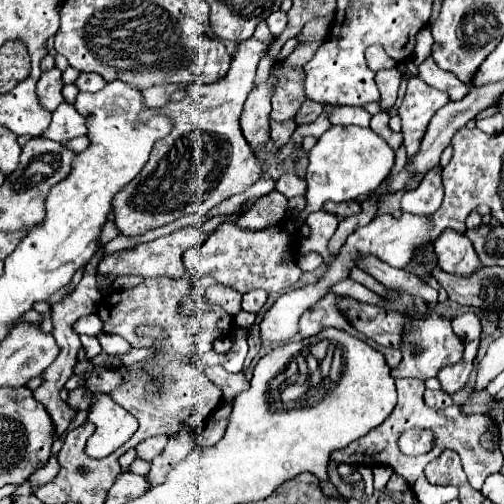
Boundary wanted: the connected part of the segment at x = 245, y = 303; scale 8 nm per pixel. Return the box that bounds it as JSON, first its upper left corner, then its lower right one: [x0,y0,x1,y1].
[242,289,268,313]

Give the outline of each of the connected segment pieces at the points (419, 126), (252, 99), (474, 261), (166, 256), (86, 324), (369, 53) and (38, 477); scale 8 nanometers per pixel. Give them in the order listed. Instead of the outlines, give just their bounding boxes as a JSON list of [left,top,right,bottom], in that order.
[[398,77,450,157],[240,83,270,151],[434,231,480,277],[98,225,208,287],[74,315,102,337],[365,44,397,73],[30,455,59,491]]

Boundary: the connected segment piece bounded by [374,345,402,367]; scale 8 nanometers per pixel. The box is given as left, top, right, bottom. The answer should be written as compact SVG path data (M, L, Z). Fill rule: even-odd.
M376 345L374 347L376 351L380 351L384 357L386 357L386 363L390 365L390 367L396 367L398 363L400 363L400 359L402 359L402 353L398 351L398 349L390 349L390 347L382 347L382 345Z

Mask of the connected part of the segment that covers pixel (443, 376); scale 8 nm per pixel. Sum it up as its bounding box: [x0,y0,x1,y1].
[438,343,478,395]

